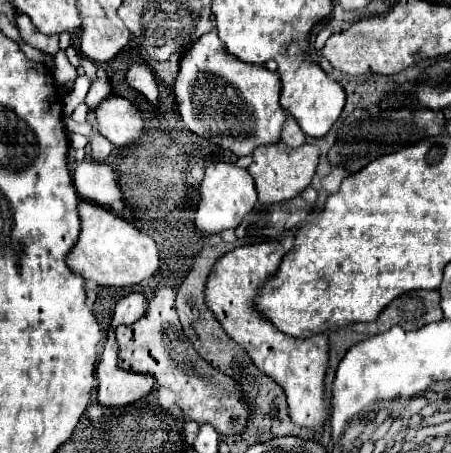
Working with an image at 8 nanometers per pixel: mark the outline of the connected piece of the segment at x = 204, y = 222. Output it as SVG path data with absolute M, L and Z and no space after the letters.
M225 161L213 163L205 169L205 179L201 181L199 191L201 191L201 199L195 213L195 225L199 231L207 235L217 235L221 231L235 229L257 203L257 191L251 175L245 169L239 169Z

